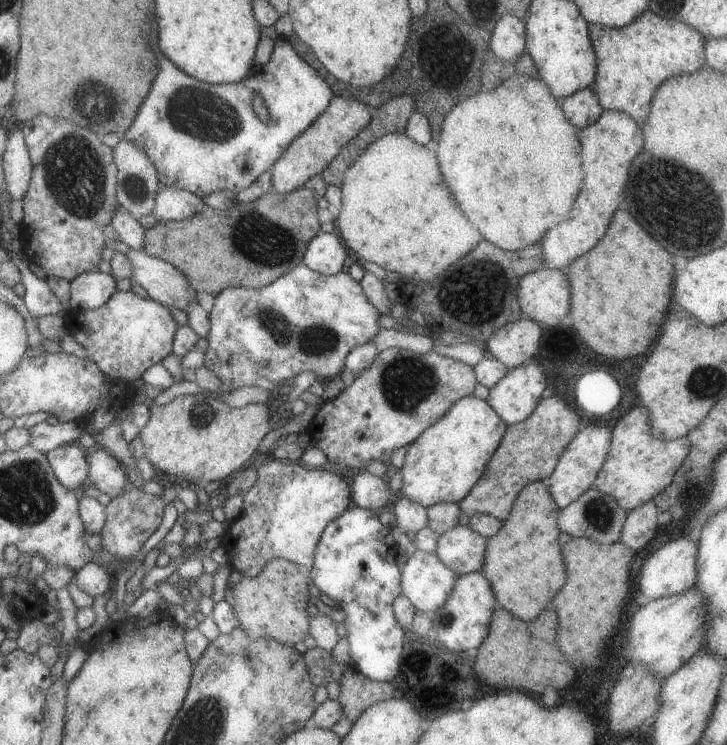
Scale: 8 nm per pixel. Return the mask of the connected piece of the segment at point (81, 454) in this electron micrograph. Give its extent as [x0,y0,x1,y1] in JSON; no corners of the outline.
[45,442,88,491]

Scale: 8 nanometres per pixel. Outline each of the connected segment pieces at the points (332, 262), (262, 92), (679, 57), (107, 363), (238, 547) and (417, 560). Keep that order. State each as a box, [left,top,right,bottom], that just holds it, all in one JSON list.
[[303,232,351,275],[121,42,334,199],[588,9,707,126],[63,290,179,384],[222,458,352,578],[401,550,457,614]]

